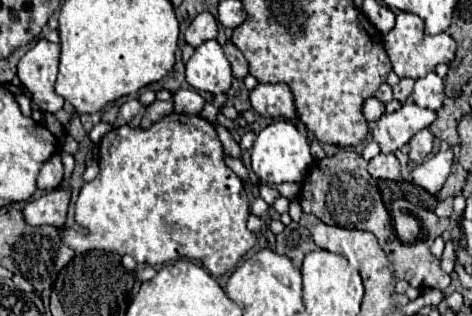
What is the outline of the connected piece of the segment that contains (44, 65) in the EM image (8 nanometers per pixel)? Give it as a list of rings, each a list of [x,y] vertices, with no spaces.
[[[45,38],[37,40],[35,46],[19,60],[17,76],[23,86],[31,92],[33,102],[45,112],[57,112],[65,100],[55,92],[57,68],[59,68],[59,44]]]

